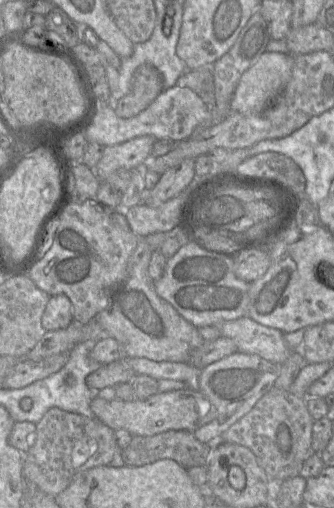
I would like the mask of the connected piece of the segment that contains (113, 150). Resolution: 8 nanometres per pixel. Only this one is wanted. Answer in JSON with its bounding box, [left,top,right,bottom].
[94,135,155,181]

